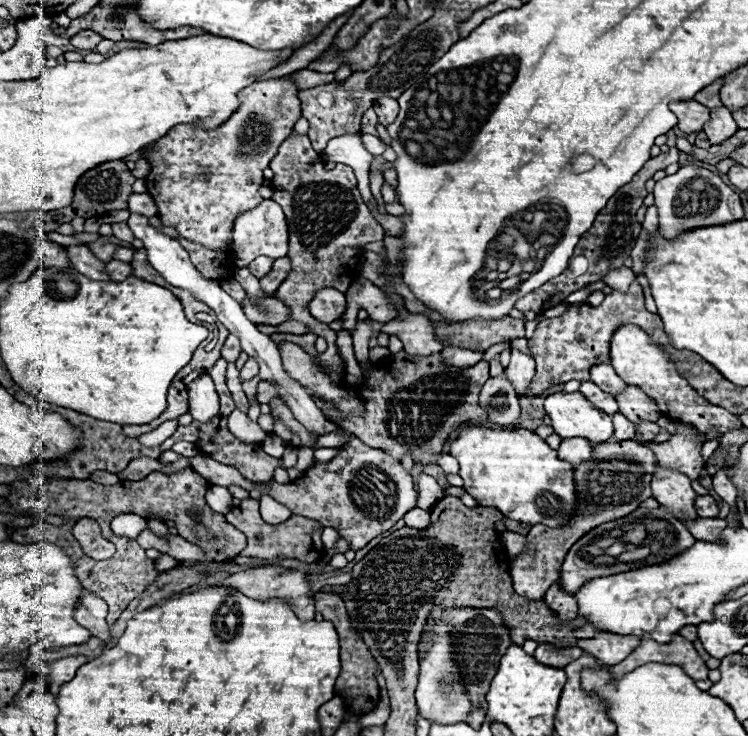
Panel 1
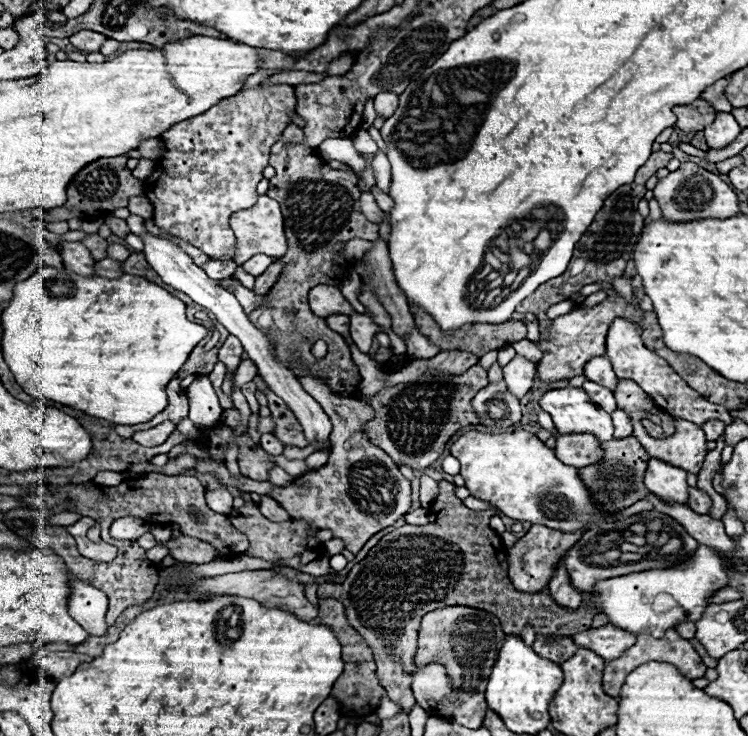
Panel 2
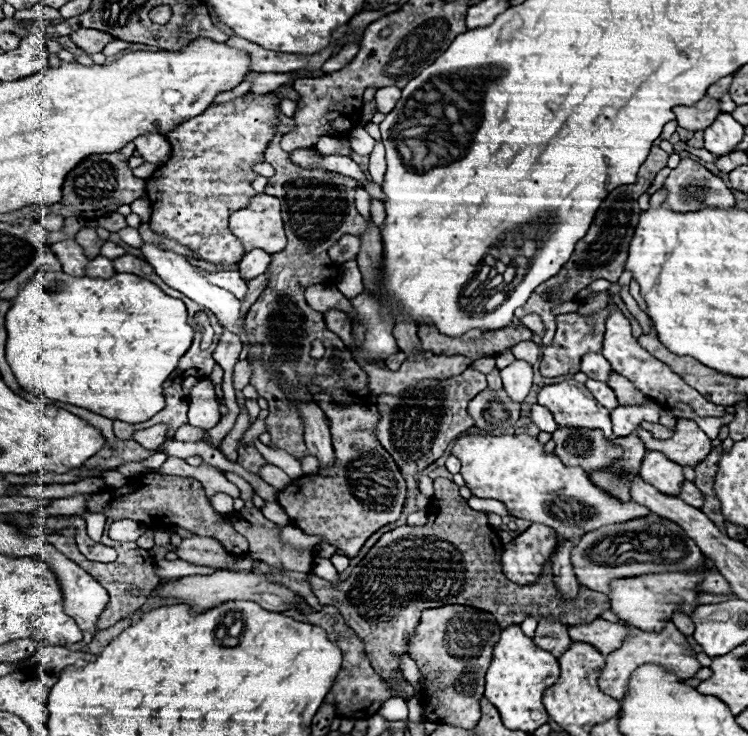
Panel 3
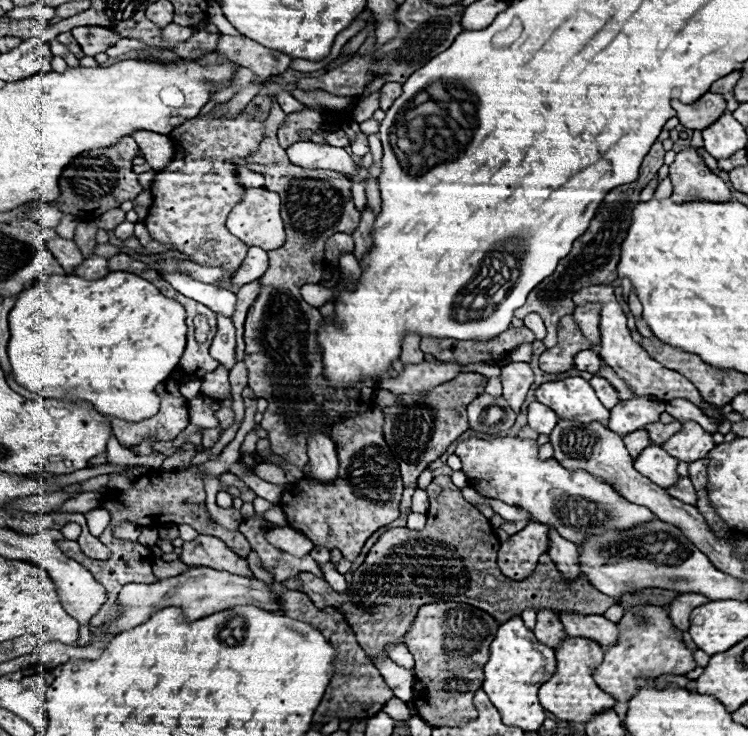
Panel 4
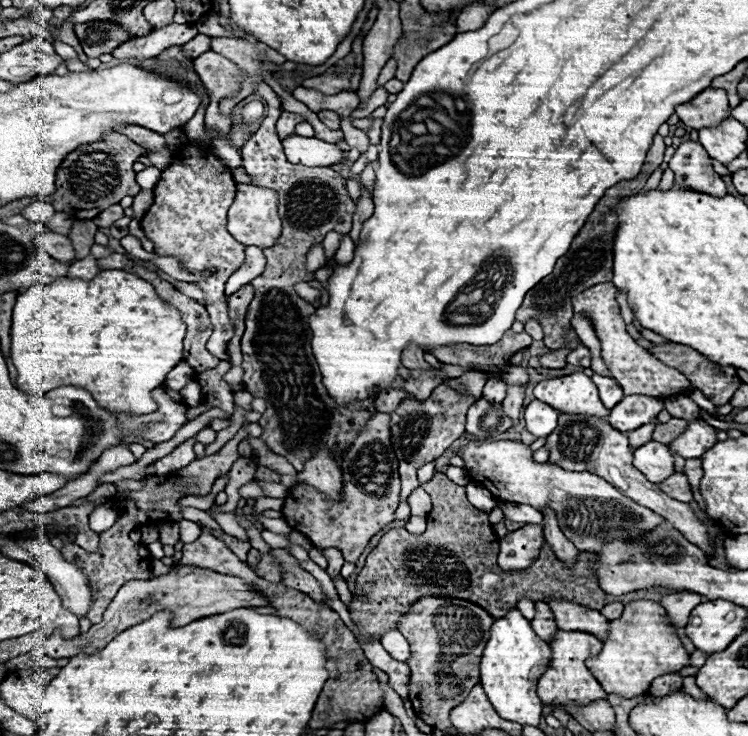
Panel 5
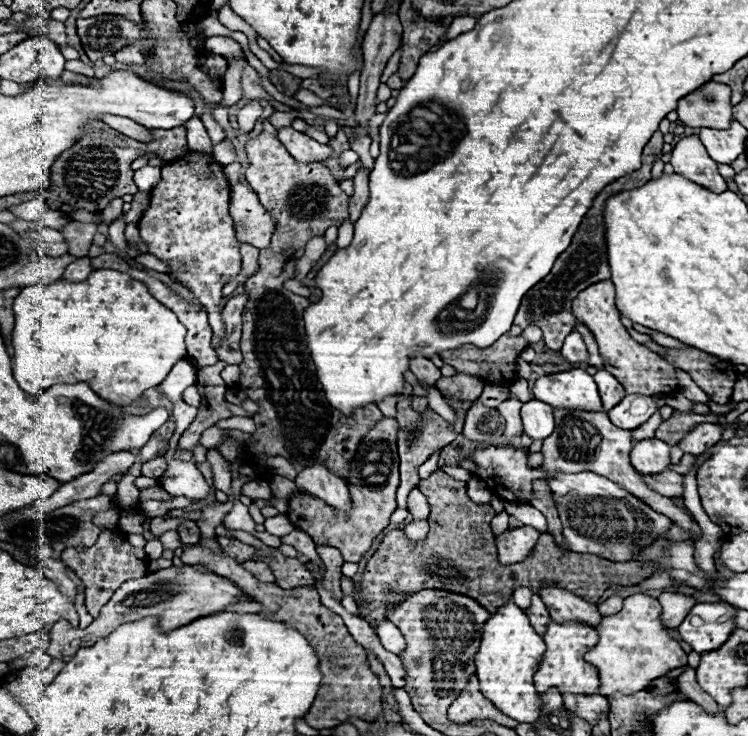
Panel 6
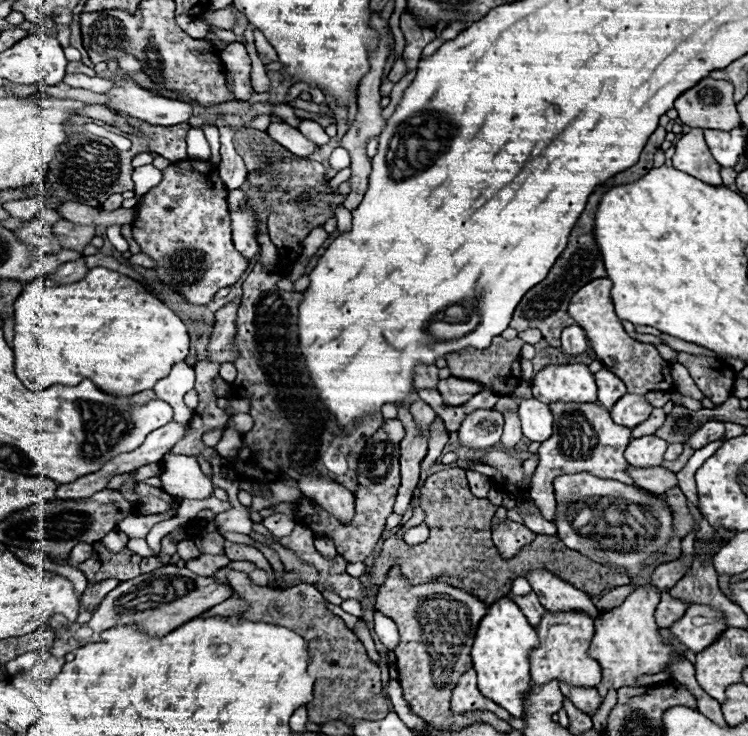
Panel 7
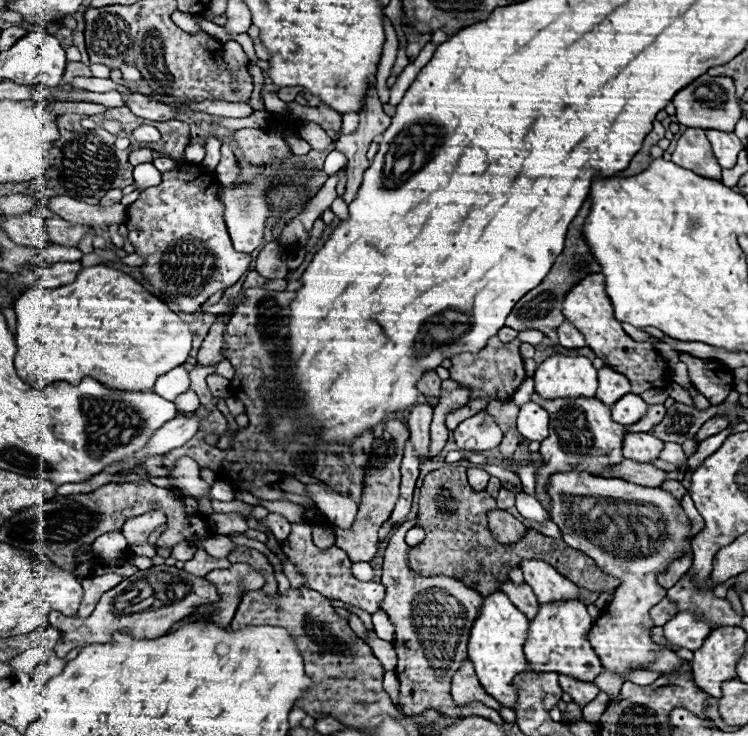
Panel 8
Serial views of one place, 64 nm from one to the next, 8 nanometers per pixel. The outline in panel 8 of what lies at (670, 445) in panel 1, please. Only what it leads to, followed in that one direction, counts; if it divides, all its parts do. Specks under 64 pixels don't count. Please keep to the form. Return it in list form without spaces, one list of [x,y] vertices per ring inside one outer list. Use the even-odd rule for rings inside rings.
[[[712,416],[710,420],[704,422],[704,426],[700,428],[700,432],[696,434],[696,442],[704,440],[704,438],[708,438],[708,436],[712,436],[712,434],[722,432],[728,424],[730,424],[730,420],[728,420],[726,416]]]

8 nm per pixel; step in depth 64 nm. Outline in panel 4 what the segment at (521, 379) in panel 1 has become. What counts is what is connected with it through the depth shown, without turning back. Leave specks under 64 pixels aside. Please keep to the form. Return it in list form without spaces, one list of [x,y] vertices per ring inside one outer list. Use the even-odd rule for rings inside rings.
[[[510,362],[502,368],[500,374],[502,386],[504,386],[504,398],[510,404],[514,412],[520,412],[520,406],[524,404],[526,392],[534,380],[532,368],[528,362]]]

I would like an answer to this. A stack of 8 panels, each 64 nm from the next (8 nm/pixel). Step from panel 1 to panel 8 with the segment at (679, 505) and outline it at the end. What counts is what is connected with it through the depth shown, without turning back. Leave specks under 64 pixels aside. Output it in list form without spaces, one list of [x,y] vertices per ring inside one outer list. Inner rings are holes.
[[[626,432],[624,434],[622,452],[624,452],[624,458],[648,464],[654,458],[658,458],[662,446],[664,446],[664,442],[654,438],[652,434],[646,434],[646,432]]]

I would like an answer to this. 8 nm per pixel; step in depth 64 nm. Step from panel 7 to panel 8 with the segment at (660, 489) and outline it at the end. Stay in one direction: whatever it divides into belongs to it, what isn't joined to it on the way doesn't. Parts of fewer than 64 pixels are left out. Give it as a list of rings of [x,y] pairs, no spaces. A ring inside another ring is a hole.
[[[622,460],[620,464],[610,466],[608,476],[622,478],[626,482],[640,484],[640,486],[650,486],[650,488],[662,486],[662,482],[666,480],[664,470],[658,470],[652,464],[640,464],[640,462],[634,462],[634,460]]]

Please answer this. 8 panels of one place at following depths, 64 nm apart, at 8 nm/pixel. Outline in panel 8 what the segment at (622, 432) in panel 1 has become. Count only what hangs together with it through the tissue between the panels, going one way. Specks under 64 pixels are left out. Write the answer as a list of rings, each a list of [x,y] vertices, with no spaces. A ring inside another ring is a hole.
[[[626,394],[612,406],[612,420],[622,426],[634,424],[640,420],[640,416],[646,412],[646,408],[648,408],[648,404],[640,396]]]

